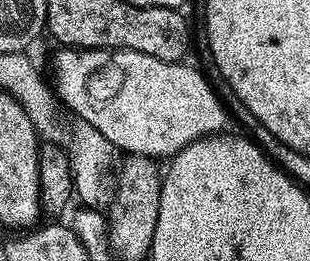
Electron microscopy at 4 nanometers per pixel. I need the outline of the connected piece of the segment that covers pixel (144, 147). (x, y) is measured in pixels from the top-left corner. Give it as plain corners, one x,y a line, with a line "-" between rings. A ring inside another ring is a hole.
60,48
53,61
55,71
55,83
53,82
58,100
66,105
76,114
75,117
80,121
85,121
95,127
107,141
109,141
116,150
127,155
141,155
147,158
164,159
171,158
181,149
190,145
193,141
207,138
210,135
220,134
226,127
225,117
227,110
223,101
214,91
212,82
197,69
185,66
184,62
165,62
160,58
152,57
147,53
141,53
139,50
125,50
123,48

